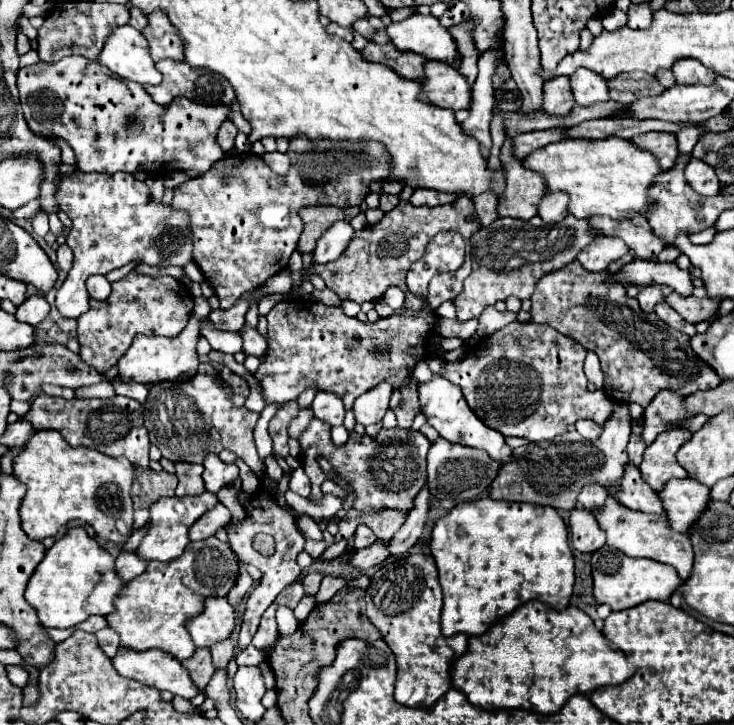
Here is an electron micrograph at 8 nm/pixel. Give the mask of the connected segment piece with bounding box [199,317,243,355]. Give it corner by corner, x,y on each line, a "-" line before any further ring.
209,317
199,321
199,333
203,337
207,337
211,347
217,349
217,351
233,355
233,353
243,349
243,339
241,339
239,333
235,333
235,331
219,331

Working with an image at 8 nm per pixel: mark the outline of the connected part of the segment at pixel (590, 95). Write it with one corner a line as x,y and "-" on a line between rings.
577,69
571,75
571,91
579,105
593,105
599,101
609,101
607,81
591,69

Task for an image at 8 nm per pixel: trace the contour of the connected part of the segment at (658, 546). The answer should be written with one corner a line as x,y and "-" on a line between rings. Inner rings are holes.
607,501
605,509
601,513
595,513
595,517
607,533
607,545
621,549
629,557
647,557
647,559
653,559
659,563
673,565
677,569
681,581
685,581
691,575
691,571
693,571
691,539
685,533
673,531
665,517
653,517
647,513
633,513
625,505
617,505
617,501

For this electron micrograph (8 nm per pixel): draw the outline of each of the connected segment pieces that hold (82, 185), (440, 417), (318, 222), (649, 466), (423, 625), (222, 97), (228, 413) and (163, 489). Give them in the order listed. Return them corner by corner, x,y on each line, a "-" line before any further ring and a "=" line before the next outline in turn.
77,171
61,175
55,197
61,211
65,211
73,223
67,237
67,245
75,255
73,269
55,299
55,307
67,319
77,319
87,311
85,281
89,275
107,275
133,261
157,267
185,267
193,261
189,213
155,201
145,181
135,179
131,173
109,175
=
435,375
431,381
427,383
419,383
419,403
421,403
421,413
427,417
427,423
447,441
451,443
459,443
465,447
473,447
473,449
483,449
489,453
489,457
493,461
499,461
501,465
507,465
513,449
505,443
505,437
501,433
497,433
495,429
489,429
481,419
477,419
477,415
469,409
467,401
461,395
461,389
457,389
457,385
445,381
445,377
=
319,205
319,207
305,207
301,209
301,219
305,229
299,239
301,253
313,253
317,239
335,223
335,221
351,221
359,213
359,207
353,209
339,209
333,205
=
673,429
657,435
657,439
645,449
643,461
639,465
643,479
653,491
661,491
669,479
685,479
685,469
677,463
675,453
679,447
691,439
691,431
=
407,555
401,559
387,561
381,565
373,577
371,585
367,587
367,617
369,621
381,631
385,643
395,655
397,661
397,681
395,681
395,701
405,707
431,707
439,697
443,697
451,689
451,675
449,667
457,655
463,655
467,649
465,637
453,635
445,637
441,633
439,617
441,617
441,585
437,579
437,565
431,555
=
169,59
159,61
157,69
163,73
163,83
159,87
147,85
145,89
161,105
169,105
171,97
179,97
179,95
187,97
191,101
197,101
201,105
231,105
237,99
235,93
233,93
233,87
229,85
229,81
225,77
209,71
209,69
193,69
185,61
169,61
=
201,363
197,375
189,383
161,381
151,385
149,397
143,405
145,427
151,443
157,445
163,457
173,463
203,463
207,455
219,455
223,449
227,449
243,459
255,475
261,475
265,467
253,441
253,429
259,413
253,413
247,407
235,407
231,397
233,387
221,379
211,363
=
135,467
135,483
131,489
135,509
135,529
147,523
149,507
161,497
175,497
177,477
167,471
153,471

